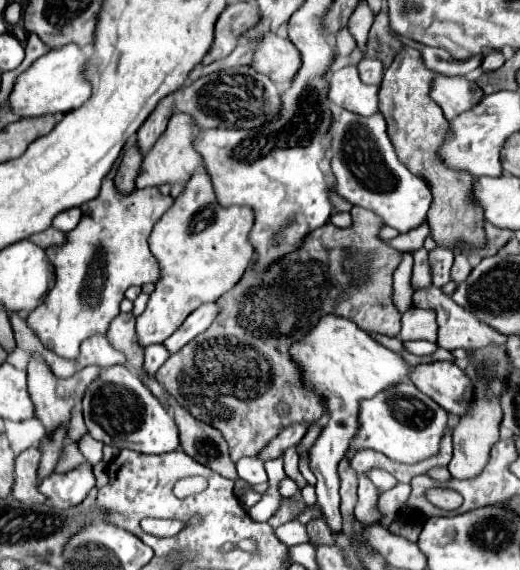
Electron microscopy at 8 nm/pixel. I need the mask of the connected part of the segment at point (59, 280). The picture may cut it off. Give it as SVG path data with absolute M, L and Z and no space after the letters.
M111 178L103 180L101 192L95 200L81 206L83 218L75 230L67 236L67 242L61 246L47 248L47 258L55 268L55 286L47 294L45 302L35 308L29 316L29 326L39 336L45 348L59 354L61 358L77 358L79 346L91 334L105 334L109 322L119 314L119 304L123 294L129 286L143 286L147 282L157 282L159 278L159 264L157 258L149 250L149 234L159 218L167 212L173 204L171 196L163 196L159 188L135 189L131 194L119 194Z

